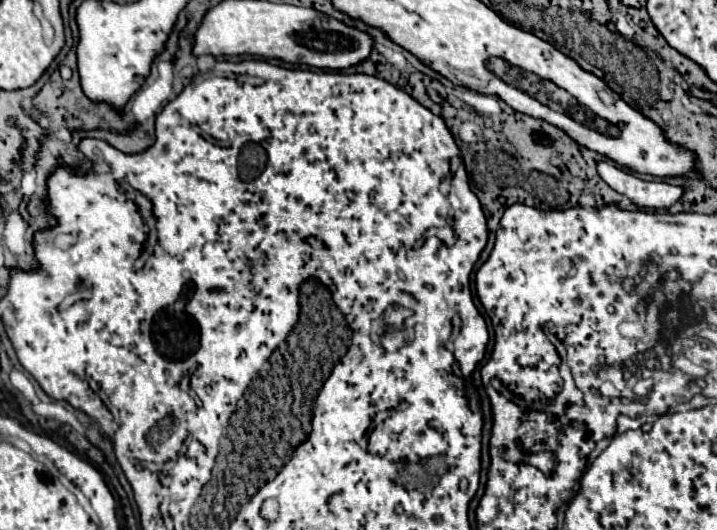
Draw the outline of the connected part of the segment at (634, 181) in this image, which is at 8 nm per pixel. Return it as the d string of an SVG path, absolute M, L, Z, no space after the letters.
M607 161L597 163L597 171L607 185L631 199L637 207L669 209L681 197L681 187L665 181L643 181L617 165L609 165Z

